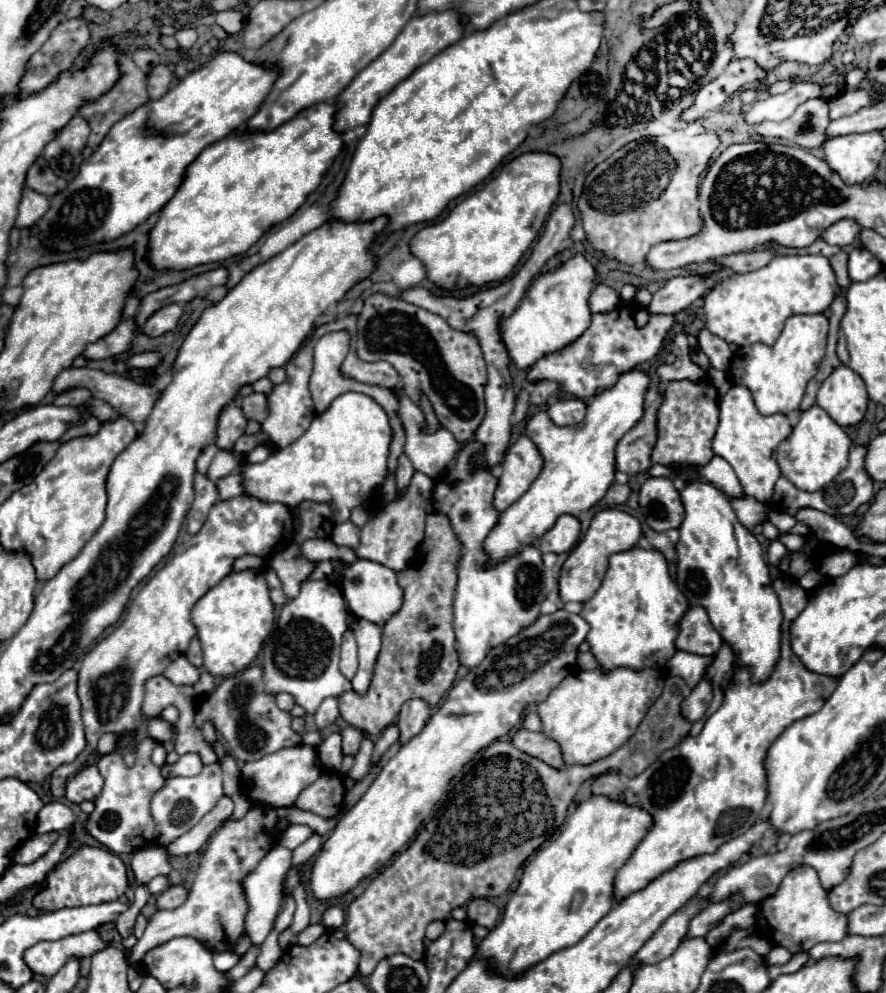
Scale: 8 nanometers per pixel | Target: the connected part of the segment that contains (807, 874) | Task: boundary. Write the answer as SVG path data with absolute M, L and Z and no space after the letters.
M811 867L793 869L787 873L771 897L759 903L757 925L765 935L773 939L775 945L785 947L789 953L809 951L813 945L823 941L841 941L847 935L845 915L835 913L829 905L827 891L819 885L819 877Z

